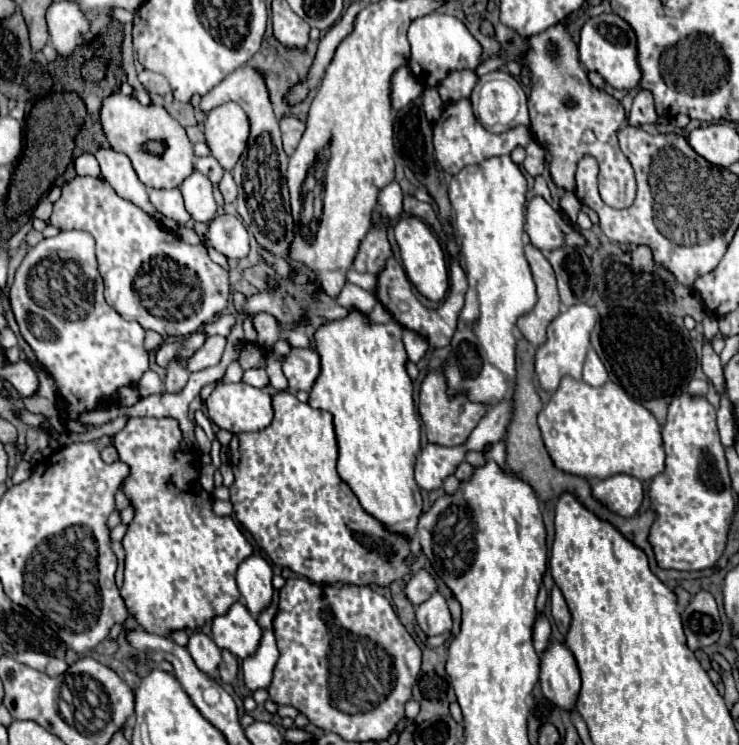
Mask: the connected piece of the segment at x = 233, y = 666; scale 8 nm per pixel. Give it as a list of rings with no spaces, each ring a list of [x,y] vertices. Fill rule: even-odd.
[[[222,651],[222,661],[218,665],[218,675],[222,683],[232,683],[238,675],[238,657],[230,651]]]

